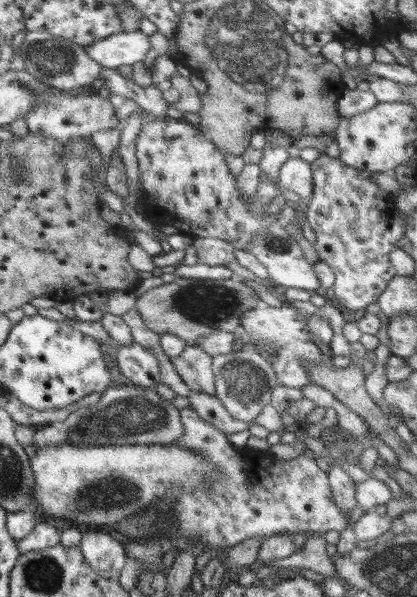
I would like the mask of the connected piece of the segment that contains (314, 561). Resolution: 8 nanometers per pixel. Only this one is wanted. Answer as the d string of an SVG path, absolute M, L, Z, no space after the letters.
M325 534L312 535L299 552L283 559L275 559L271 566L275 568L306 568L319 572L325 577L333 577L337 572L326 550Z

